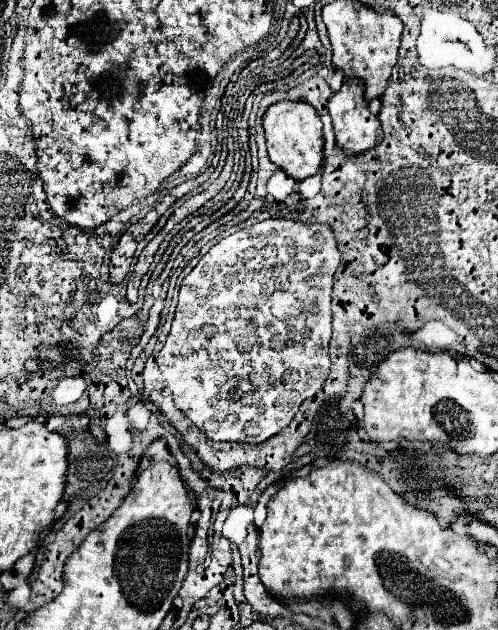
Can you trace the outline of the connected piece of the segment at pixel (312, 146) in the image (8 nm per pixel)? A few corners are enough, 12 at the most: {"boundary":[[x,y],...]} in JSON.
{"boundary":[[277,101],[263,115],[271,163],[295,181],[323,165],[311,105]]}

